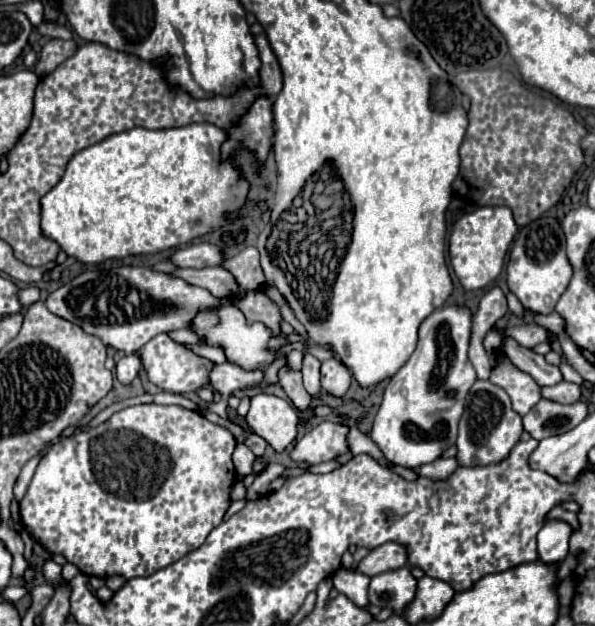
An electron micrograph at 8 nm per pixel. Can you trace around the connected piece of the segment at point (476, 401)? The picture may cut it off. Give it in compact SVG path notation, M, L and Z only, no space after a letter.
M475 381L467 393L465 411L459 421L459 437L457 437L457 463L461 467L477 467L491 465L507 459L511 449L519 443L523 433L521 415L511 409L509 395L493 385L491 381Z

